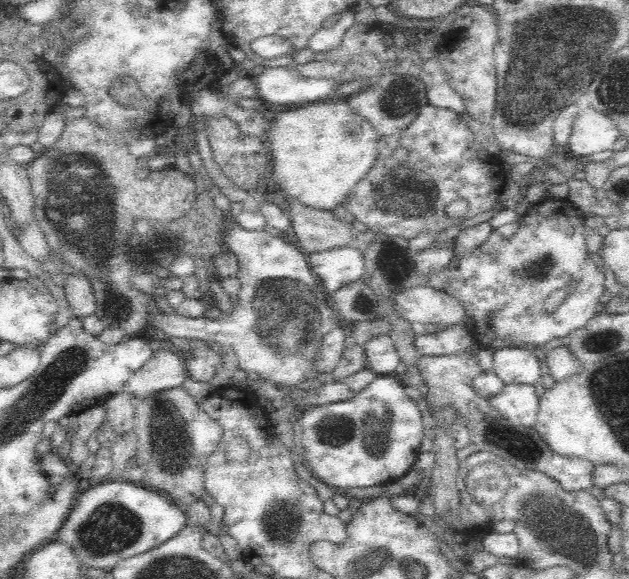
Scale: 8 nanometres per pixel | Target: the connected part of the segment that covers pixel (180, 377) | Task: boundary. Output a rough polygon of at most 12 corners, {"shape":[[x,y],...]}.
{"shape":[[158,349],[120,391],[135,399],[182,387],[180,353]]}

